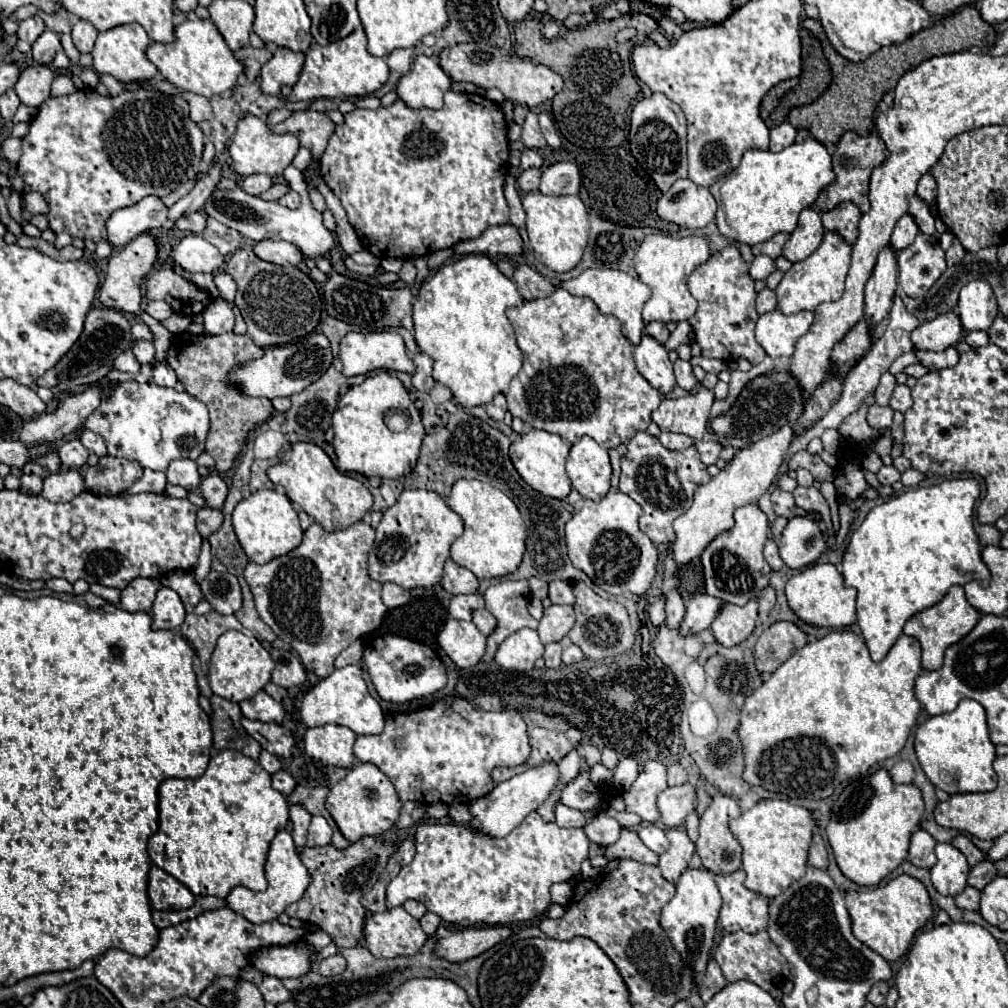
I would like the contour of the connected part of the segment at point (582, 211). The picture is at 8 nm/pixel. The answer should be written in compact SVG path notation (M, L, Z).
M531 191L523 197L523 209L527 213L527 233L535 259L557 273L571 271L581 261L589 235L589 213L583 201L577 195L553 197Z

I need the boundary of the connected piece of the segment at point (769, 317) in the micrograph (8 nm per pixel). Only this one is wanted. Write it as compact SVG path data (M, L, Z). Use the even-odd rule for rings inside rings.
M775 309L759 317L755 337L771 359L791 357L795 351L795 343L809 331L811 323L813 323L811 311L783 315L779 313L779 309Z

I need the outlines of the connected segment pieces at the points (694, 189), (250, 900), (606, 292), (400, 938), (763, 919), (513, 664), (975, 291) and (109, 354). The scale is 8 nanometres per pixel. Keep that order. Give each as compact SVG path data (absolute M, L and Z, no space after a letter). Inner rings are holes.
M677 179L657 201L657 215L687 229L701 229L715 219L717 203L707 187Z
M279 831L275 835L275 839L271 841L271 847L267 853L267 863L265 863L265 873L267 873L267 881L269 881L269 887L265 893L257 893L257 891L251 891L251 889L239 885L239 887L231 889L231 893L225 897L229 909L233 909L237 915L245 917L247 921L251 921L255 925L277 919L285 911L287 905L291 905L303 897L307 885L311 883L307 867L301 863L299 855L295 853L293 837L289 831Z
M585 269L579 277L561 281L559 287L567 289L571 295L581 295L581 297L593 299L595 305L601 309L601 313L613 315L619 319L621 331L631 341L631 345L639 345L643 327L645 327L645 323L641 319L641 309L643 309L645 301L651 297L651 291L645 283L641 283L639 279L635 279L623 271L617 271L617 269Z
M393 907L383 913L373 913L363 927L367 949L375 957L399 957L417 953L427 941L419 921L403 907Z
M743 869L715 877L715 883L723 897L721 925L729 933L735 931L757 933L767 929L769 899L761 893L747 889L743 881L745 881Z
M519 629L509 635L495 653L495 663L509 671L527 671L533 669L533 663L543 655L543 645L537 631Z
M971 281L959 293L959 319L965 331L989 329L997 317L997 301L987 281Z
M91 309L87 313L85 329L83 329L77 345L73 345L55 367L51 367L43 377L39 377L37 385L53 389L59 383L63 383L65 379L77 379L77 377L89 375L89 373L97 371L99 367L107 365L109 361L113 361L119 353L123 353L127 349L129 341L131 341L131 323L123 313L119 313L115 309Z

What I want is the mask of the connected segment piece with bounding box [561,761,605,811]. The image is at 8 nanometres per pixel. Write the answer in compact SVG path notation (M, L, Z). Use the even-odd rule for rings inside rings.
M581 761L581 773L565 785L561 791L561 803L579 811L593 811L599 809L601 803L605 803L603 789L595 787L589 779L589 765Z

